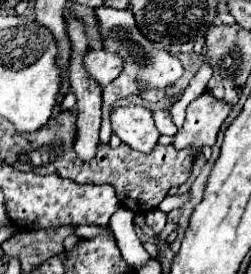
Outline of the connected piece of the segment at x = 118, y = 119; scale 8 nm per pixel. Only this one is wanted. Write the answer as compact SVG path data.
M141 105L117 107L109 115L113 133L137 151L149 153L159 139L159 131L153 123L153 113Z

